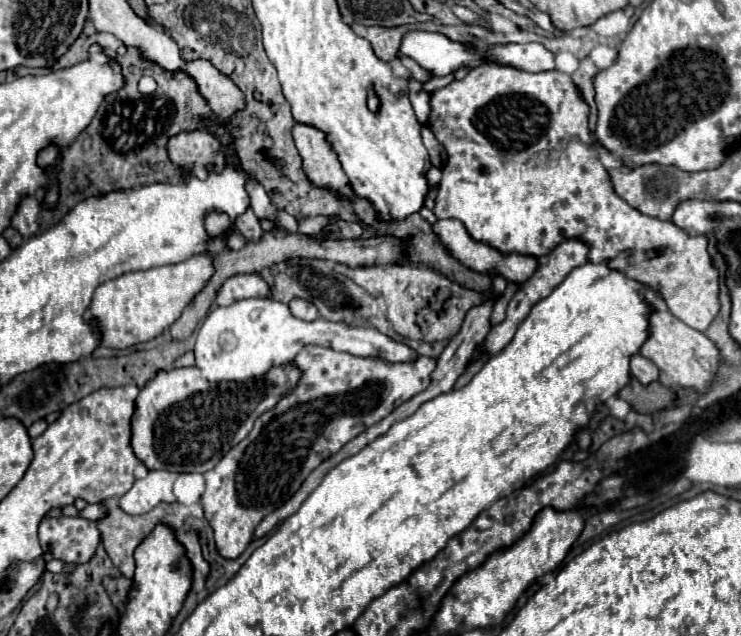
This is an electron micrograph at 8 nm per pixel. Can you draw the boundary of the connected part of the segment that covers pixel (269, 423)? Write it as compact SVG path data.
M305 345L305 349L301 349L301 353L295 357L295 365L299 365L299 369L303 371L297 389L289 397L283 397L269 413L261 415L255 421L249 437L235 445L209 473L205 473L207 487L201 497L201 505L205 509L205 517L209 517L209 523L213 525L217 551L225 559L235 559L245 551L261 519L289 501L307 479L307 475L321 461L337 453L343 445L347 445L371 425L379 423L383 417L389 415L389 411L405 403L413 395L425 391L431 381L431 371L435 369L435 359L421 357L421 361L405 365L377 361L373 357L353 357L349 353L339 353L319 345Z

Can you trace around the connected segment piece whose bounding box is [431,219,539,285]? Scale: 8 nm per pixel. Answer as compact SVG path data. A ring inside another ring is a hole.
M437 219L431 227L433 227L433 233L437 235L437 239L441 241L441 245L443 245L461 265L465 265L467 269L477 271L477 273L481 273L481 275L501 275L501 277L505 277L509 283L523 285L525 281L529 281L529 279L533 277L533 273L535 273L537 267L539 267L539 261L537 261L537 257L533 257L533 255L517 255L517 253L509 253L509 255L507 255L507 253L501 253L501 251L497 251L495 247L487 245L487 243L475 241L459 219Z

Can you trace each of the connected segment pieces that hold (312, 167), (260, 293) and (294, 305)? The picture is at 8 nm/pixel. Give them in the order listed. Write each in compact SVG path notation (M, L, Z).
M297 123L293 129L293 139L299 155L303 157L303 169L315 185L335 189L341 195L353 197L349 179L345 177L341 163L337 161L337 153L333 153L331 145L325 141L325 133Z
M241 273L225 279L221 289L217 291L217 305L231 305L233 301L239 299L249 299L249 297L267 297L269 295L269 285L261 281L257 273Z
M291 299L289 301L289 309L291 313L297 317L297 319L303 319L303 321L313 321L317 319L317 307L311 303L311 301L305 301L305 299Z

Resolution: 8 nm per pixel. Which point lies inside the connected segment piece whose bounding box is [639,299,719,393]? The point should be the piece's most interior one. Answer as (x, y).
(687, 356)

